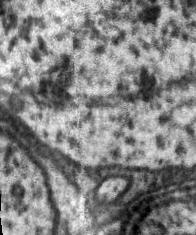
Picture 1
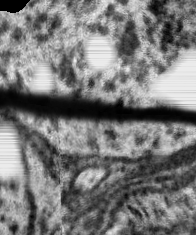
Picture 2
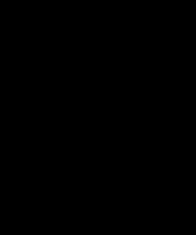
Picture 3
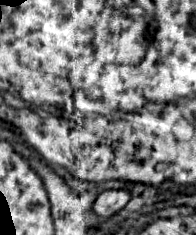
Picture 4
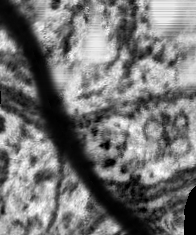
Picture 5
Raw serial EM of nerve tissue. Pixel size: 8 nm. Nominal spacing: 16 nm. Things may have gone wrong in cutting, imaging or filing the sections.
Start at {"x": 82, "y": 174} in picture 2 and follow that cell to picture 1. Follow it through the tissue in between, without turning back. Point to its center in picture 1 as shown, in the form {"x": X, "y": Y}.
{"x": 111, "y": 187}

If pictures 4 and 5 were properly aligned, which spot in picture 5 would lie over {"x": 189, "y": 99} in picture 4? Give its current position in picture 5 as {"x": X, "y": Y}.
{"x": 160, "y": 101}

